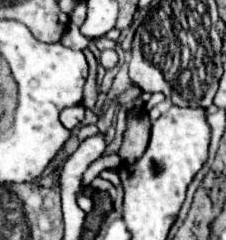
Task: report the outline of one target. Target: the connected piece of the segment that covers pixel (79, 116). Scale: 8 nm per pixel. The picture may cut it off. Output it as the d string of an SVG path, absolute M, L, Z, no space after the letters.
M73 105L73 107L67 107L67 109L61 111L59 121L63 123L63 127L67 127L71 131L71 129L81 125L83 117L85 117L85 107L83 105Z

